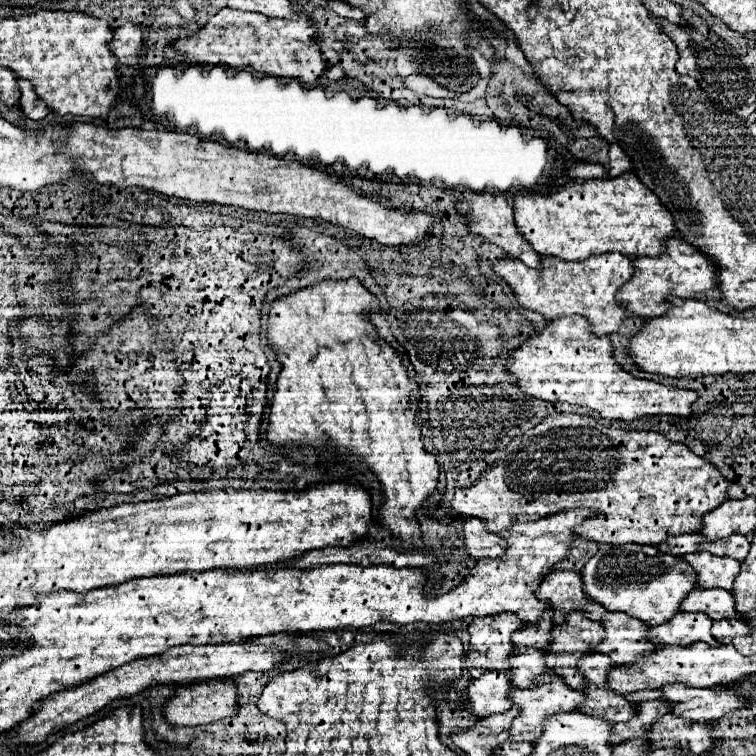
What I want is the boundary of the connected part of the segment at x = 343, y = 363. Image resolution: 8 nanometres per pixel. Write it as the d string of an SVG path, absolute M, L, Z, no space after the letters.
M356 278L324 280L324 284L300 288L296 294L292 292L272 302L266 338L282 362L282 370L276 380L266 438L274 446L312 450L328 448L360 458L382 484L384 502L378 510L380 526L400 542L400 548L410 550L424 546L416 512L422 508L424 500L436 492L440 466L434 454L426 452L422 444L420 424L416 422L420 412L418 400L410 402L410 394L418 390L418 384L408 376L400 354L378 336L376 326L368 318L372 312L378 312L378 308L378 298L372 296Z

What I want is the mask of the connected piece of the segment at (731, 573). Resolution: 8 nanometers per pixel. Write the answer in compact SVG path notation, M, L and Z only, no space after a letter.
M692 552L692 554L686 554L684 560L688 560L698 572L698 584L702 588L732 590L732 582L740 572L738 564L734 566L728 564L728 562L738 562L730 556L714 556L710 552Z

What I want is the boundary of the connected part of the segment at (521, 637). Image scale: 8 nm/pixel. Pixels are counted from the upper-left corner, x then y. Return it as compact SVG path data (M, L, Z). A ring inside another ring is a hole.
M546 610L536 624L526 624L524 630L520 628L514 634L514 644L516 646L534 646L540 650L548 648L548 642L552 640L552 628L554 628L552 616L554 616L554 610Z

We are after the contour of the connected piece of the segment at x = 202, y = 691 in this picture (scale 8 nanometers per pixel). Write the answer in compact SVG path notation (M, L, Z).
M212 678L212 680L200 680L194 682L192 686L184 686L176 692L176 696L166 702L164 706L164 716L168 718L170 724L176 726L196 726L196 724L210 724L226 716L236 714L236 690L234 684L228 678Z

